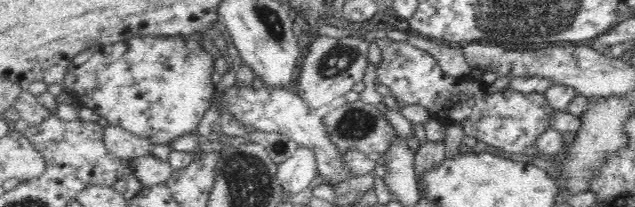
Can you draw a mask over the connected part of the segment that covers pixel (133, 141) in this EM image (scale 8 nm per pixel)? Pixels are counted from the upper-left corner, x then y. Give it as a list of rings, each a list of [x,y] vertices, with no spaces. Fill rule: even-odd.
[[[110,124],[104,128],[104,144],[120,160],[138,160],[154,148],[150,141]]]

